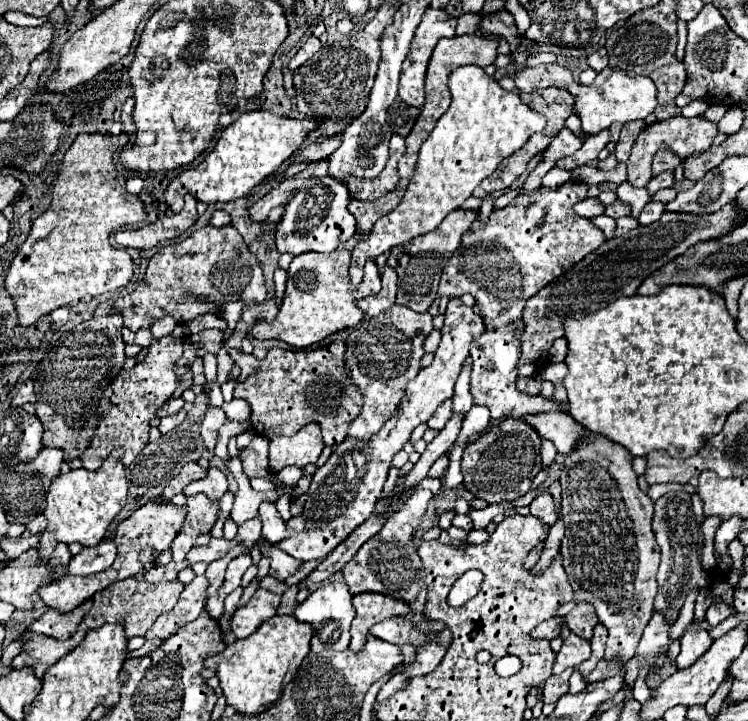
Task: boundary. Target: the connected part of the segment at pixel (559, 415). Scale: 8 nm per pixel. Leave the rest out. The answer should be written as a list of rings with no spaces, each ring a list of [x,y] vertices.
[[[546,412],[536,416],[524,416],[522,420],[532,424],[532,428],[536,428],[542,438],[554,442],[554,446],[562,454],[570,454],[572,450],[576,450],[576,444],[580,444],[580,440],[594,436],[586,428],[580,428],[580,424],[576,424],[568,412]]]

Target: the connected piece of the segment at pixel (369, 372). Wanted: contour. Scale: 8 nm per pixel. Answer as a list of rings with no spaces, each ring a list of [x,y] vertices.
[[[394,304],[388,312],[374,318],[364,318],[362,326],[350,330],[346,338],[344,370],[364,396],[364,404],[360,416],[356,416],[352,426],[348,426],[346,438],[356,438],[368,444],[368,438],[372,438],[372,434],[376,434],[390,420],[404,398],[408,382],[422,370],[420,360],[424,356],[424,340],[432,328],[432,316],[428,312],[416,314],[410,308]]]

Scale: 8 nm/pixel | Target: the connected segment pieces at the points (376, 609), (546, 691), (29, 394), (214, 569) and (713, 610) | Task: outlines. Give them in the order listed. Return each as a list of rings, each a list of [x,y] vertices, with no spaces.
[[[374,592],[354,596],[354,608],[356,608],[356,618],[352,620],[352,626],[350,626],[350,634],[352,634],[350,650],[354,650],[354,652],[362,650],[370,626],[374,626],[376,622],[382,622],[386,618],[410,612],[410,608],[404,600],[396,600],[396,598],[390,598],[384,594],[374,594]]]
[[[572,668],[564,670],[562,674],[552,674],[546,682],[544,682],[544,688],[542,688],[542,700],[544,702],[558,702],[558,698],[562,694],[568,692],[568,678],[572,676]]]
[[[26,380],[26,382],[18,388],[16,396],[12,398],[12,406],[22,406],[22,404],[26,404],[26,402],[36,402],[36,392],[34,392],[34,382],[32,382],[32,380]]]
[[[238,548],[236,550],[232,550],[232,552],[228,552],[228,556],[224,556],[224,558],[220,558],[220,560],[214,560],[214,562],[210,562],[208,564],[208,570],[206,570],[206,578],[208,578],[208,588],[206,588],[206,600],[210,598],[210,596],[214,596],[220,588],[222,588],[222,584],[224,584],[224,572],[226,572],[226,566],[228,566],[228,562],[234,558],[238,554]]]
[[[712,604],[710,608],[708,608],[708,612],[706,612],[706,620],[708,620],[708,624],[710,626],[716,626],[716,624],[720,624],[722,620],[726,620],[730,616],[730,610],[728,610],[728,606],[726,604]]]

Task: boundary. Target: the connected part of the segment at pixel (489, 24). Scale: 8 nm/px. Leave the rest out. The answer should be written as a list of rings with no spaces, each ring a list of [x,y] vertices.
[[[500,10],[498,14],[492,14],[492,16],[484,16],[480,30],[496,34],[496,36],[504,36],[508,40],[512,52],[516,52],[522,46],[522,40],[524,40],[524,36],[518,34],[514,16],[506,10]]]

